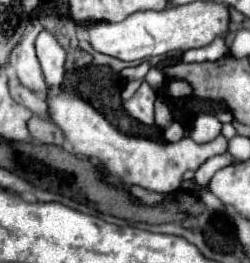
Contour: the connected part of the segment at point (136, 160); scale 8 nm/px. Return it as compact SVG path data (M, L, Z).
M57 93L57 95L47 95L47 103L49 103L51 121L61 127L75 155L89 157L95 163L105 165L109 173L117 175L125 183L135 183L151 191L161 191L161 193L177 191L187 171L195 173L207 159L223 155L229 143L223 135L215 137L209 143L195 143L191 137L185 137L177 143L151 141L117 131L99 111L95 111L89 103L85 103L79 97Z

